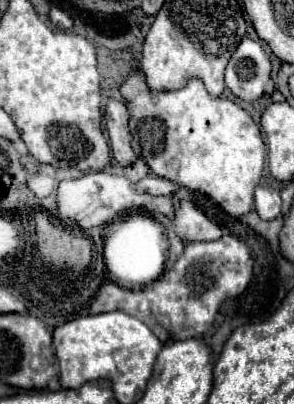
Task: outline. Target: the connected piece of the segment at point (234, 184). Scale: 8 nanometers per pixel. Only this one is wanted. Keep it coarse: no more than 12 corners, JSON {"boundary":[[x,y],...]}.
{"boundary":[[201,79],[121,85],[131,147],[233,217],[253,209],[265,145]]}

